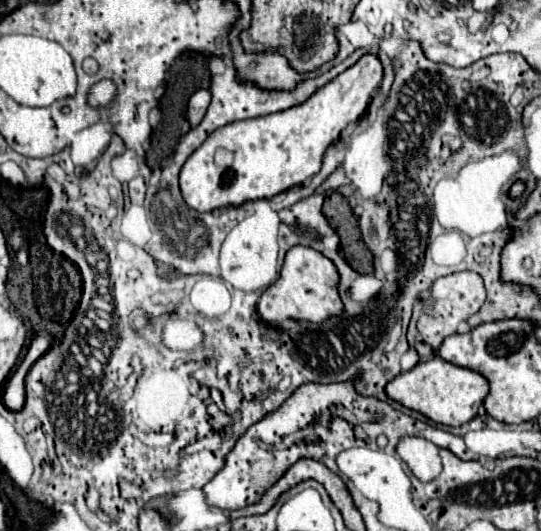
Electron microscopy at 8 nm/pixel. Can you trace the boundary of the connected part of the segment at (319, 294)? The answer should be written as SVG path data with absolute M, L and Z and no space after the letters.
M294 245L284 257L284 265L276 283L272 283L258 301L258 315L264 323L274 325L286 319L304 319L312 323L322 323L344 313L344 303L338 291L340 273L336 265L320 251L304 245Z

